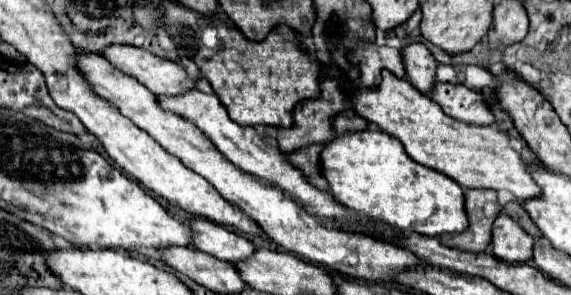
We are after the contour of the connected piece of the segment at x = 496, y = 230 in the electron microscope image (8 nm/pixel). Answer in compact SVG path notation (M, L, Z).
M501 213L493 225L493 253L507 263L525 263L533 257L533 237Z

